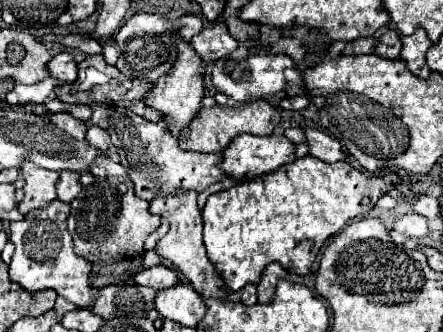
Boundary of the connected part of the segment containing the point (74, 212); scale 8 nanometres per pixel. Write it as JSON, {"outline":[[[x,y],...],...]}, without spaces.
{"outline":[[[99,177],[93,185],[83,187],[83,191],[71,201],[71,215],[67,219],[69,233],[73,237],[75,253],[85,257],[93,265],[93,289],[103,289],[121,279],[121,275],[135,275],[143,263],[145,239],[153,233],[161,217],[149,211],[149,203],[139,199],[133,191],[131,181],[121,181],[119,177]]]}

